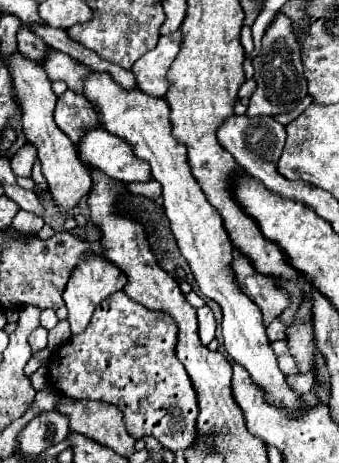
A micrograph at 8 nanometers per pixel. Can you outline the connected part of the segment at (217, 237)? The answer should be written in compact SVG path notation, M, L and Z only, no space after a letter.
M49 48L47 52L47 60L43 60L43 68L51 82L63 80L71 90L79 90L95 106L99 106L101 118L105 122L105 130L129 142L133 146L135 156L149 164L153 178L163 188L161 198L163 198L165 214L171 224L171 232L177 240L181 254L189 262L191 272L195 274L195 282L199 290L203 292L203 296L215 300L223 310L223 340L227 354L249 372L253 384L265 392L267 402L271 402L275 408L283 408L289 416L303 416L303 412L307 412L309 406L305 406L301 396L291 390L291 386L287 384L287 376L279 370L277 356L265 334L259 308L247 296L243 296L243 292L239 292L239 286L235 284L235 276L231 270L233 244L229 240L229 234L225 232L219 212L211 206L211 202L207 200L201 186L191 174L191 168L187 164L185 144L177 142L171 134L169 104L163 98L145 96L139 90L127 92L121 86L117 86L109 74L93 72L83 64L79 64L77 60L73 60L71 56L57 52L53 48Z

